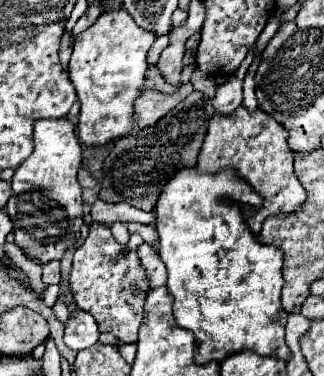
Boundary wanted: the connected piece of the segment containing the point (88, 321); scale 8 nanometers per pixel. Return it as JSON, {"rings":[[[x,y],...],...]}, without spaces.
{"rings":[[[70,287],[61,290],[60,295],[69,305],[69,311],[71,311],[69,321],[65,323],[65,345],[75,351],[95,345],[101,335],[101,331],[97,329],[97,321],[91,317],[91,313],[87,313],[75,305]]]}

